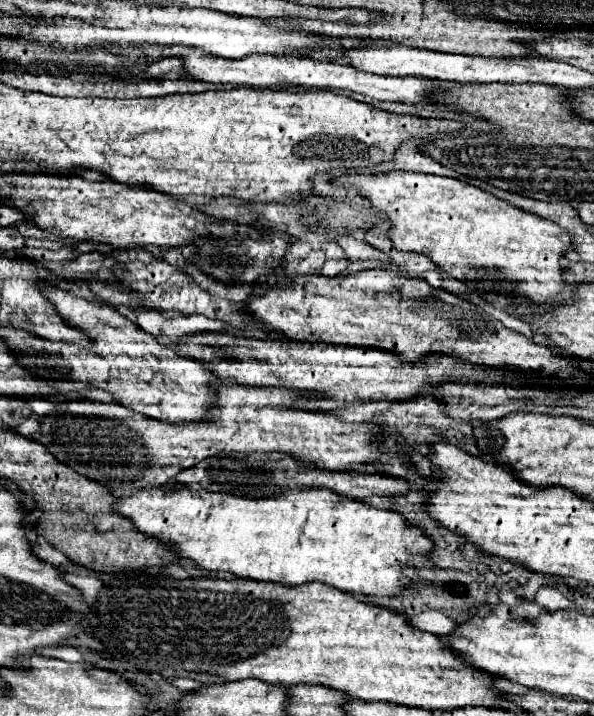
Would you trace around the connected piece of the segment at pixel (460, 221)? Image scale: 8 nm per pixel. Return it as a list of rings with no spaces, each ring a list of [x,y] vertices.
[[[391,170],[371,176],[365,174],[339,176],[333,178],[331,184],[343,188],[355,188],[359,196],[371,202],[373,208],[383,210],[389,218],[387,236],[391,238],[397,250],[413,250],[429,256],[439,268],[443,268],[453,278],[469,284],[469,288],[479,292],[487,302],[495,304],[505,300],[505,302],[541,306],[553,302],[553,294],[557,294],[563,288],[561,258],[563,258],[563,250],[571,248],[569,234],[555,222],[523,212],[477,186],[465,184],[455,178],[403,172],[403,170]]]

